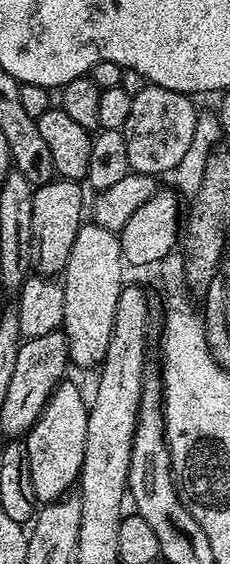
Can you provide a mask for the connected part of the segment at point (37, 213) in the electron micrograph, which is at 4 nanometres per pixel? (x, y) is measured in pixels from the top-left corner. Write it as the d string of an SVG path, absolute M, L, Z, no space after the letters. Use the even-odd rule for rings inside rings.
M55 177L53 182L46 182L37 187L32 196L32 266L39 275L58 276L68 264L68 256L72 256L72 243L76 241L76 232L84 224L82 218L82 190L77 181Z

